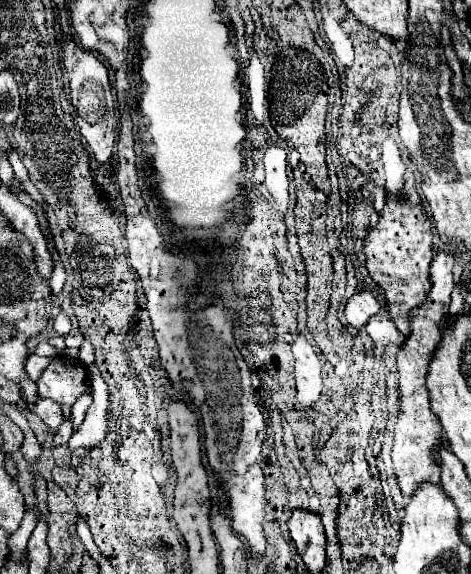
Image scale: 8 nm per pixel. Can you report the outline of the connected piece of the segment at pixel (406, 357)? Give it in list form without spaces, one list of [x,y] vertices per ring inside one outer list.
[[[437,253],[431,263],[431,291],[427,295],[427,303],[419,307],[411,321],[411,335],[407,337],[405,347],[399,351],[399,379],[401,379],[401,403],[399,403],[399,421],[395,425],[395,445],[391,451],[391,459],[395,465],[395,475],[399,481],[399,487],[403,495],[413,495],[417,489],[417,483],[431,481],[439,483],[439,465],[435,463],[431,449],[435,445],[437,433],[441,431],[439,419],[435,419],[435,413],[431,411],[431,399],[427,391],[427,363],[431,363],[431,351],[439,345],[439,327],[443,327],[447,309],[451,303],[451,291],[453,291],[453,257],[447,253]]]

